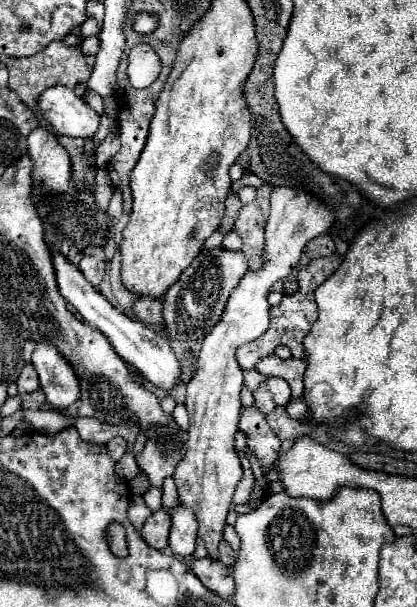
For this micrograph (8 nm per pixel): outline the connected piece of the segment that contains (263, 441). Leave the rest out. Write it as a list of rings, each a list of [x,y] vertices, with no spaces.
[[[242,407],[240,409],[240,431],[246,435],[248,447],[256,453],[256,457],[262,461],[264,473],[272,469],[278,453],[280,453],[280,439],[268,425],[268,417],[256,407]]]

